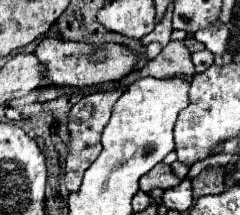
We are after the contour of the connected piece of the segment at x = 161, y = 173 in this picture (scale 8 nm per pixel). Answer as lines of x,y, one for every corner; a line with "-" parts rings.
158,163
154,169
150,169
144,177
140,177
140,189
144,193
150,193
154,187
160,187
160,189
172,189
180,183
178,177
174,177
170,165
166,163

